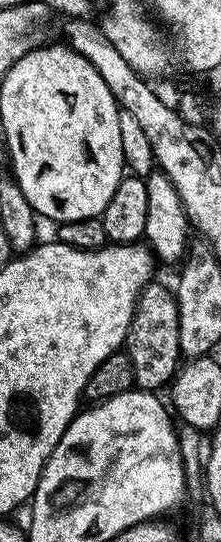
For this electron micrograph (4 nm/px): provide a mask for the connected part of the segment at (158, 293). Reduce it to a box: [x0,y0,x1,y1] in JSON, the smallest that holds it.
[123,282,183,390]

